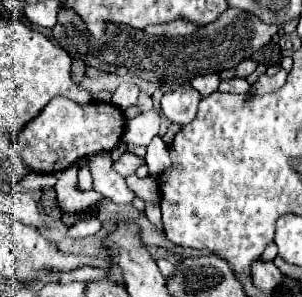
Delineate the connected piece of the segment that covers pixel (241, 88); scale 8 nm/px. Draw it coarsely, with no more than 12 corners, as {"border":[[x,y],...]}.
{"border":[[243,78],[221,81],[218,91],[245,94],[251,90]]}

